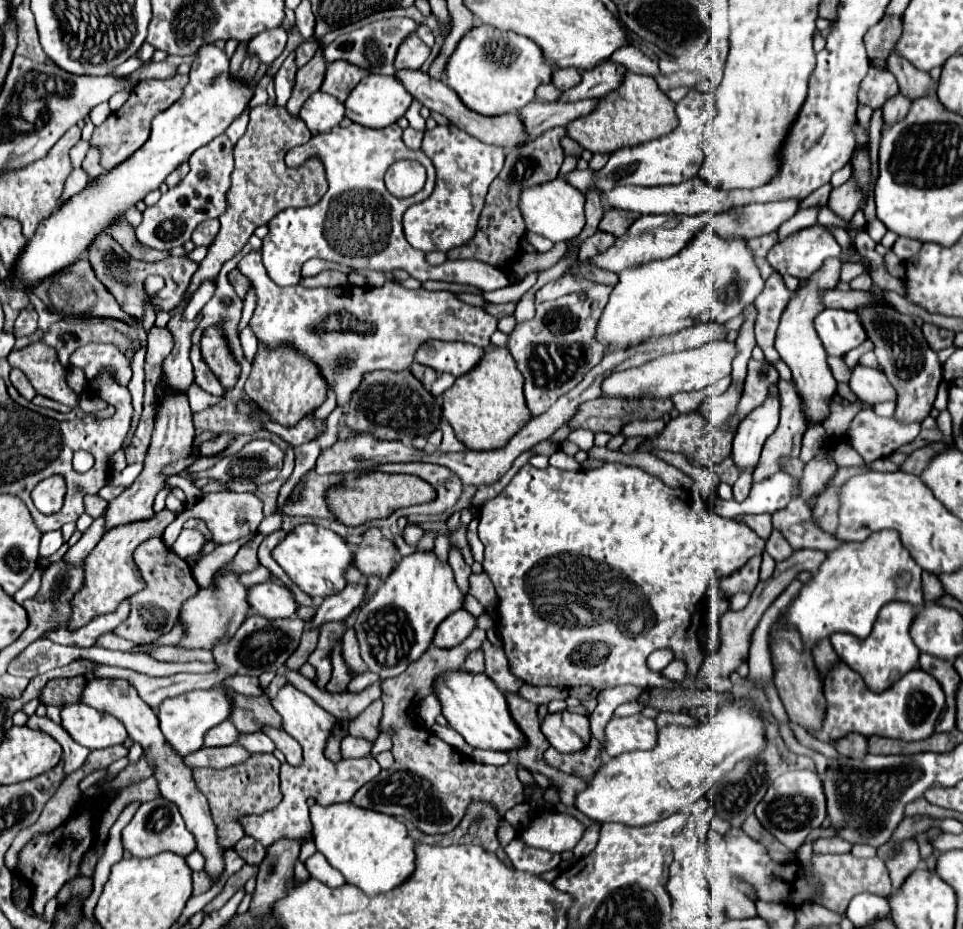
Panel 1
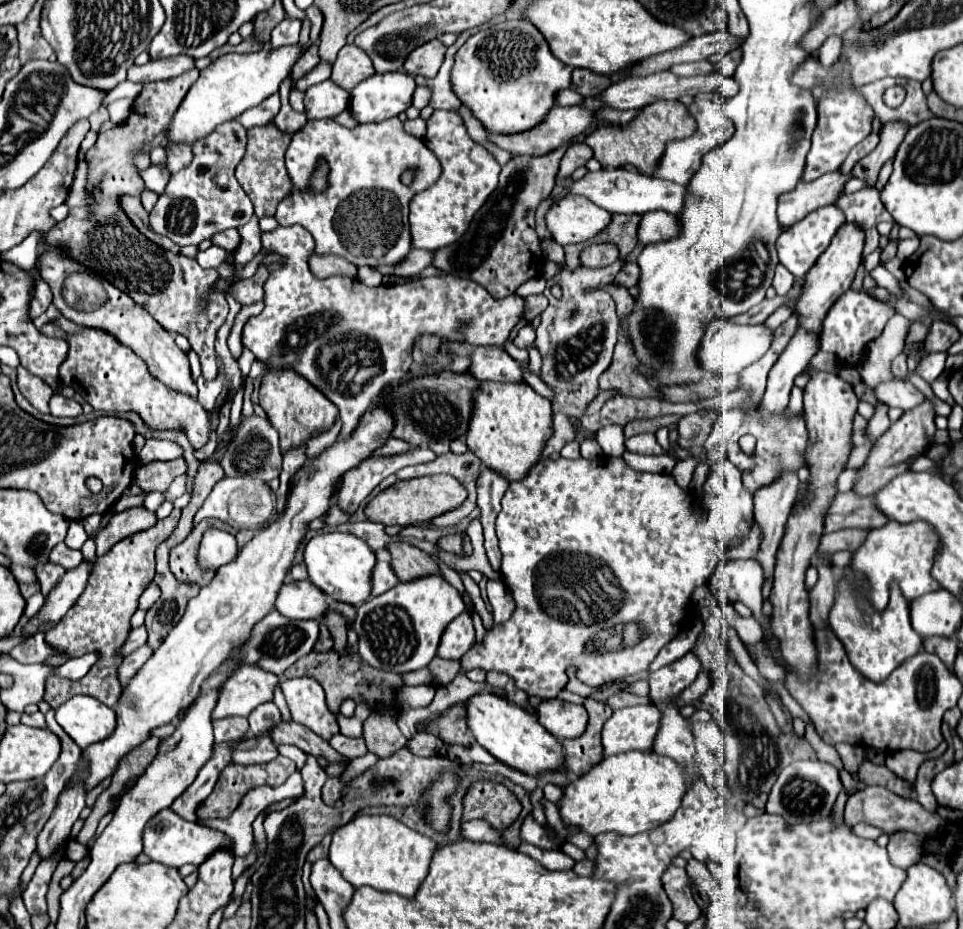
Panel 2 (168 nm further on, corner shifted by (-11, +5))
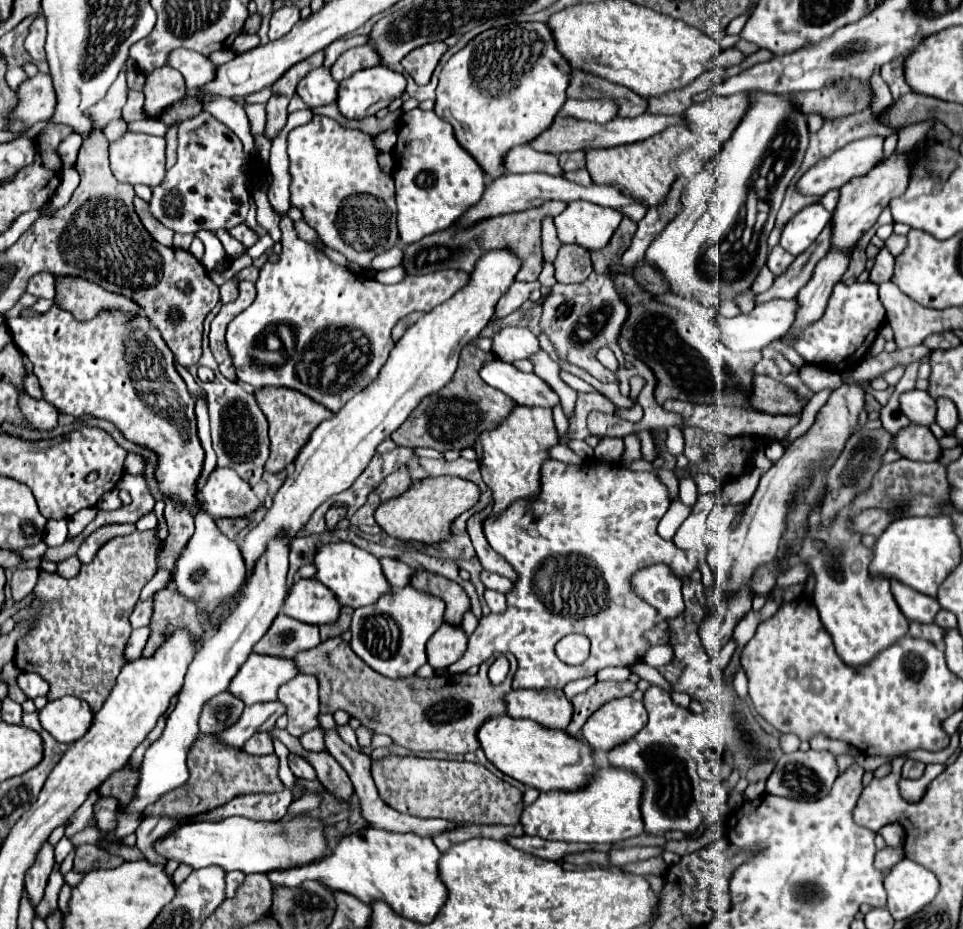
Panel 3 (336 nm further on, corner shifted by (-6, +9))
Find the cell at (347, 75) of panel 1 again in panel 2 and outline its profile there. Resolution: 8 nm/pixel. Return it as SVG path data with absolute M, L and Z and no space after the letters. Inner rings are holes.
M346 44L338 52L338 58L332 68L332 80L338 86L342 86L344 90L350 92L356 84L360 84L362 80L366 80L372 74L374 74L372 60L368 58L368 54L362 48L354 44Z

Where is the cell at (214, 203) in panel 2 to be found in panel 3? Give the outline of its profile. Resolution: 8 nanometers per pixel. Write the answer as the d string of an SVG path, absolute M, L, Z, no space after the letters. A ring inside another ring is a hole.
M201 112L199 116L185 120L179 124L179 150L177 162L171 170L167 170L165 180L153 188L153 196L149 202L149 210L155 220L159 220L165 228L175 234L195 234L197 230L217 230L217 228L233 228L247 218L249 210L249 192L245 188L247 180L247 158L243 154L241 140L219 122L209 112Z

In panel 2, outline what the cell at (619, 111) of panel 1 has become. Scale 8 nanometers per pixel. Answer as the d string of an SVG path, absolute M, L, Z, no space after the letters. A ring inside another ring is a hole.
M654 102L642 108L642 112L630 122L624 124L622 128L598 128L596 132L590 132L586 136L586 144L592 148L594 158L604 166L604 168L622 168L626 164L634 166L640 174L652 176L660 158L664 156L664 148L670 140L682 140L688 138L696 132L696 122L688 114L686 106L680 102Z

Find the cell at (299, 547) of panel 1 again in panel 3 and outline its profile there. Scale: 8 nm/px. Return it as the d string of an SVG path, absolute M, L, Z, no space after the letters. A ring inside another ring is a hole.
M317 542L313 554L313 566L317 568L315 578L337 596L341 606L351 606L351 608L369 606L377 602L377 598L391 588L381 572L379 560L371 552L351 542Z

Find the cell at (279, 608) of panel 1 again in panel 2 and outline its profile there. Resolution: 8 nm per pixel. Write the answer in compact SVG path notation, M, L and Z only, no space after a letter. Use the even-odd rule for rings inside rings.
M310 580L284 584L276 600L276 610L290 620L320 620L330 608L328 596Z

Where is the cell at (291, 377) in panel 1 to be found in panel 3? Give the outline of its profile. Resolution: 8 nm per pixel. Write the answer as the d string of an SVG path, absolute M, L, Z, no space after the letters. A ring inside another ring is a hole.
M259 388L255 392L255 400L261 412L265 412L265 418L269 422L270 456L265 464L265 470L269 472L279 472L287 464L291 464L299 448L303 448L305 442L309 440L313 428L317 428L317 424L333 416L323 404L317 404L313 398L293 388Z

